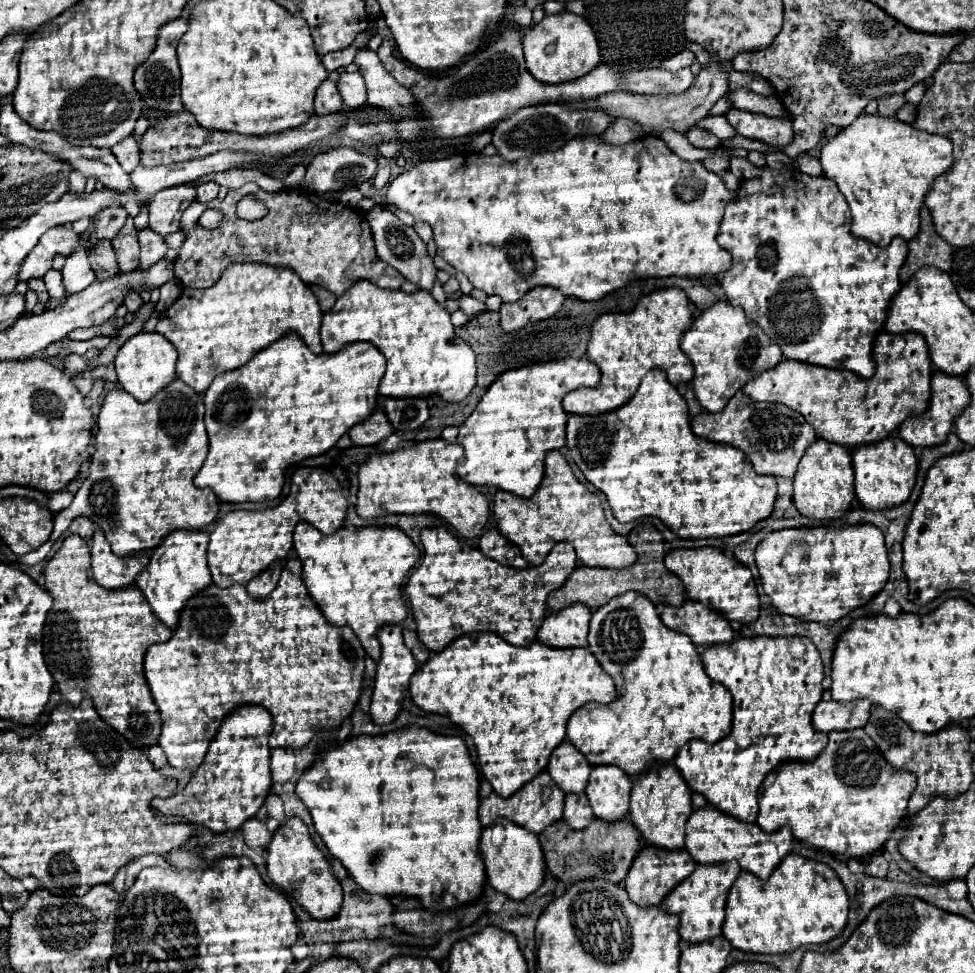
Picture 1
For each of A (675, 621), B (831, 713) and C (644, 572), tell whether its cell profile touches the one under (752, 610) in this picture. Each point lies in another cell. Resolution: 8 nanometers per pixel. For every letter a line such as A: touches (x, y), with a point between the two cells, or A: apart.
A: touches (709, 608)
B: apart
C: touches (676, 576)

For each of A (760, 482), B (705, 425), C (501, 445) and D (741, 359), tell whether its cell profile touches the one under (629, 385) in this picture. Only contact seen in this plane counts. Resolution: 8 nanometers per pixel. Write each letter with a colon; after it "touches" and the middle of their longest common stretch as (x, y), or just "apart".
A: touches (631, 395)
B: apart
C: touches (583, 385)
D: touches (685, 353)

